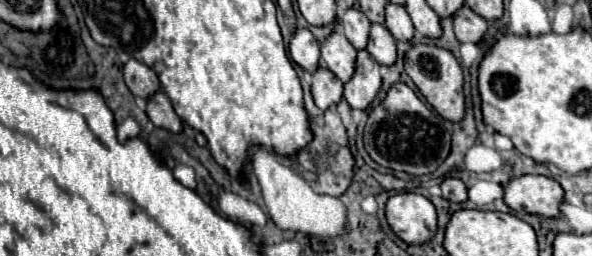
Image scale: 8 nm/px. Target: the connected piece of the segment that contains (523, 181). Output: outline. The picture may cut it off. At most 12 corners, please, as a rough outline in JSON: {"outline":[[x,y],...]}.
{"outline":[[547,176],[505,186],[513,212],[557,218],[563,188]]}

